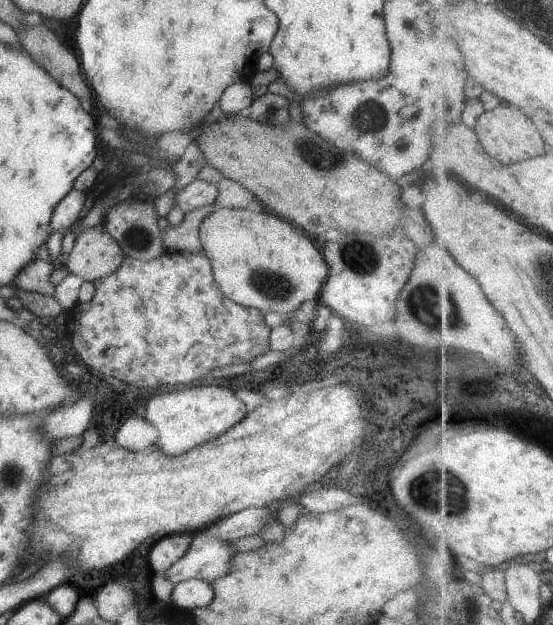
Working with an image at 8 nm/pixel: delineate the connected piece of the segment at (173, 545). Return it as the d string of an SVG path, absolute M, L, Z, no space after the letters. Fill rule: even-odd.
M195 533L172 534L155 539L148 551L148 565L151 572L164 571L188 547Z

